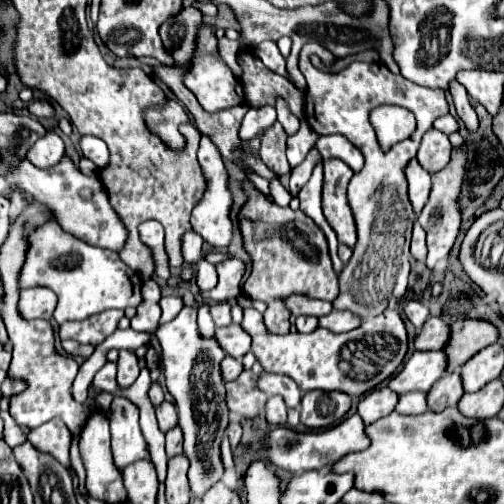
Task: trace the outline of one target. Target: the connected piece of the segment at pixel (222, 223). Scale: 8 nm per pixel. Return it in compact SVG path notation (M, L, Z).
M202 135L197 152L201 171L205 175L205 195L197 207L191 211L191 227L195 233L199 233L211 247L227 247L231 241L231 219L229 219L229 209L231 209L231 193L225 187L227 173L225 165L221 163L221 155L216 145L207 137Z

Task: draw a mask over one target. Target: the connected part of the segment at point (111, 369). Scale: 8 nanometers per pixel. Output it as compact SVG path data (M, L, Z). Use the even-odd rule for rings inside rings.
M105 363L105 367L95 373L93 385L95 385L97 389L101 389L101 391L119 395L119 387L117 387L117 381L115 381L115 373L117 373L115 363Z

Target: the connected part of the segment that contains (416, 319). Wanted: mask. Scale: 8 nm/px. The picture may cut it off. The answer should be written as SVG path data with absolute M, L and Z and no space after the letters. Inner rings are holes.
M409 301L409 303L405 305L405 315L407 315L407 319L419 329L419 327L425 323L425 319L427 319L429 309L427 309L423 303L419 303L419 301Z

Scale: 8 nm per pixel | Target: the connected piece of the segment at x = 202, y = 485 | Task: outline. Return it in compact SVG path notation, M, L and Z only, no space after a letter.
M183 307L181 313L157 329L157 337L163 351L165 385L175 399L179 413L179 427L185 435L185 455L191 461L189 483L195 497L201 497L223 475L223 463L219 457L219 439L227 427L229 411L225 405L225 387L221 379L219 363L225 357L215 339L201 339L197 331L197 309Z

